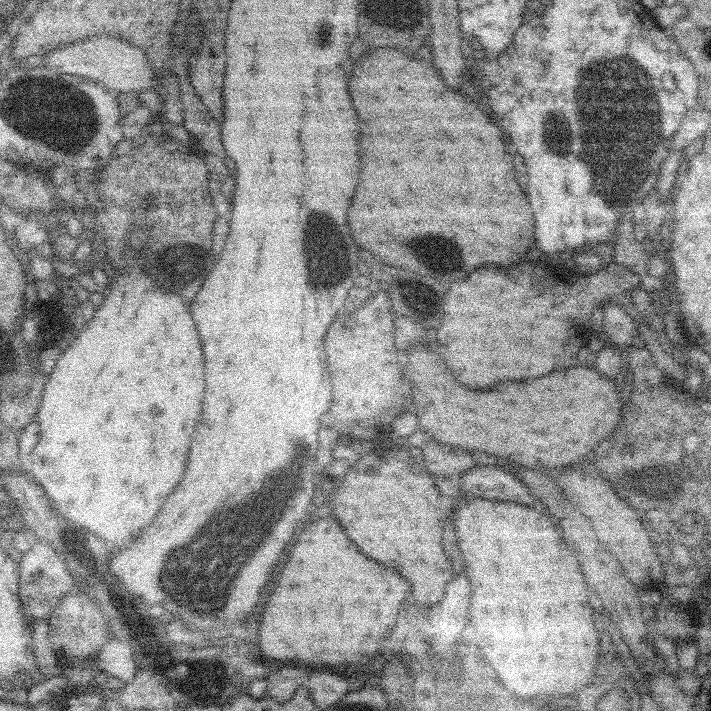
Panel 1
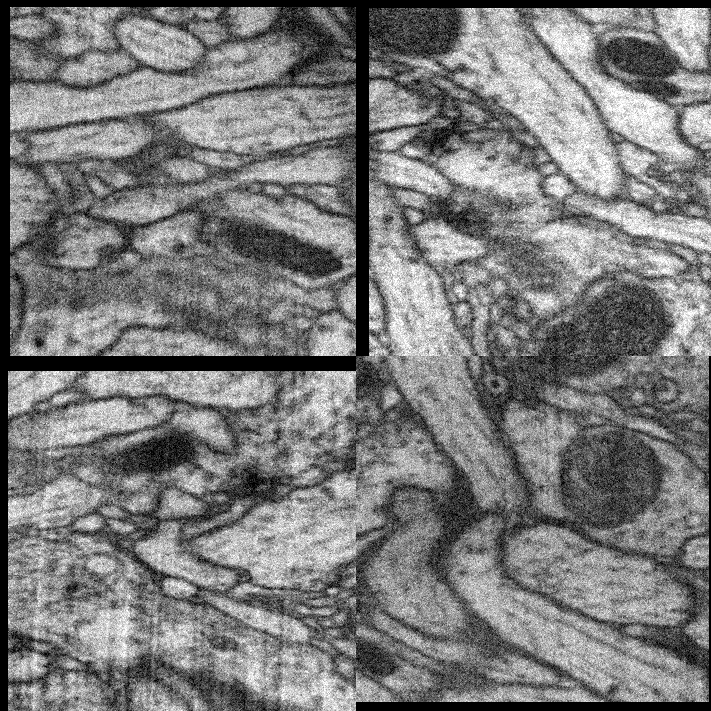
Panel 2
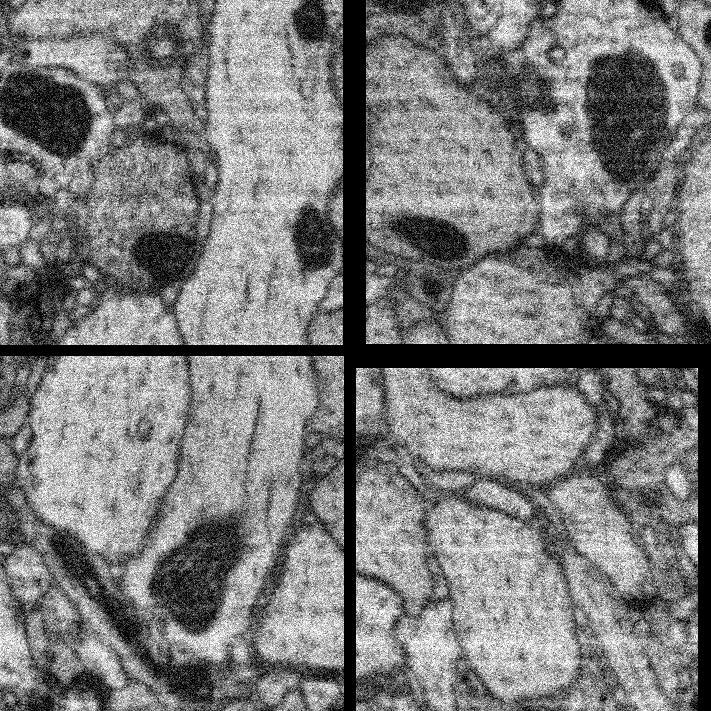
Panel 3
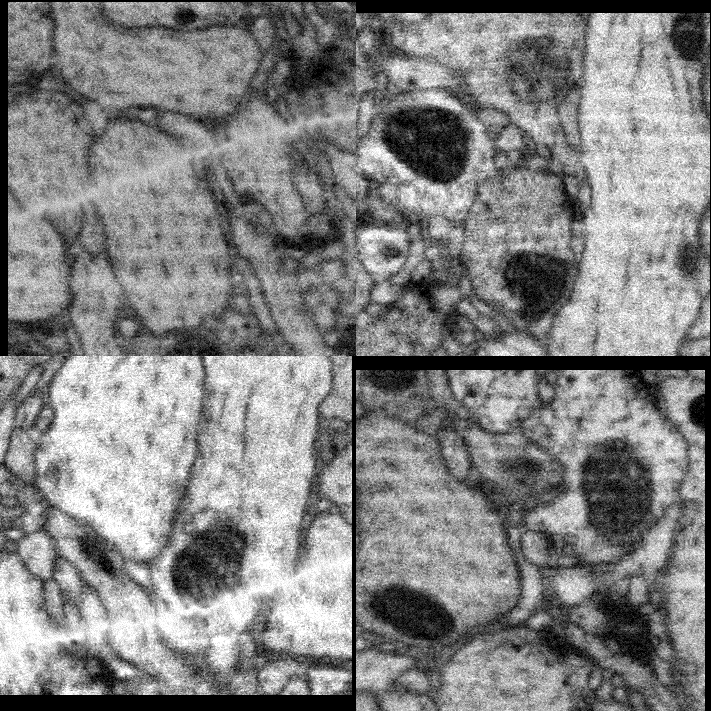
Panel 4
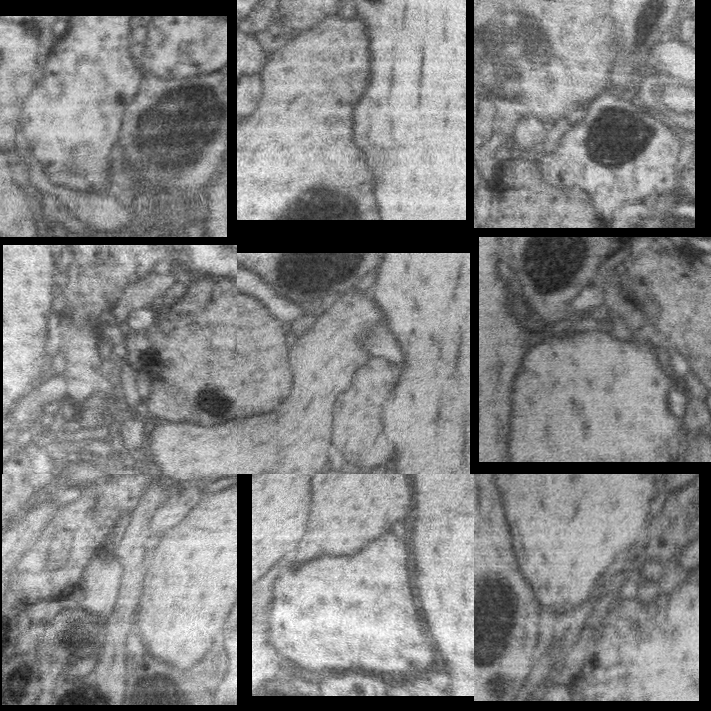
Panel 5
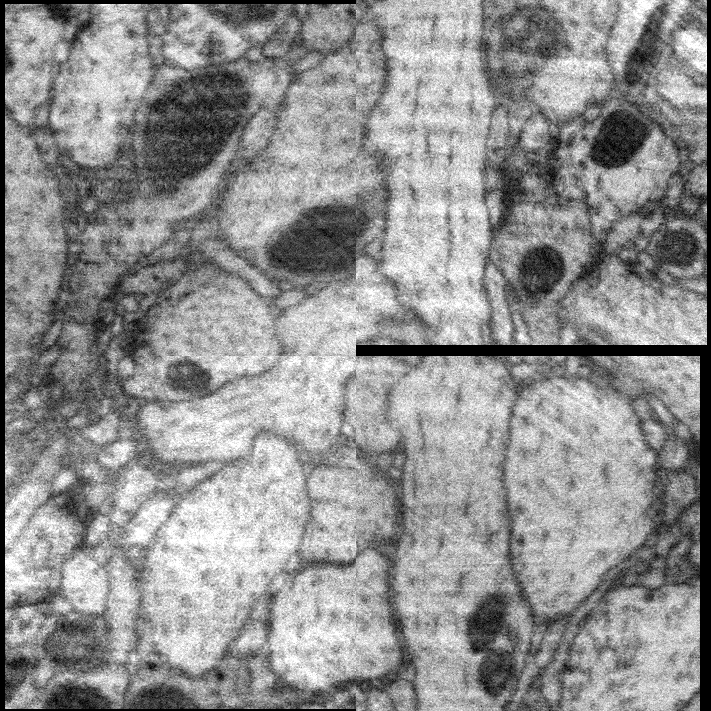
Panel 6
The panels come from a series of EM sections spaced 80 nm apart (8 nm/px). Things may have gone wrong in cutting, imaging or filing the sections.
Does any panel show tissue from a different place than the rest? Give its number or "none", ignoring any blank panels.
2

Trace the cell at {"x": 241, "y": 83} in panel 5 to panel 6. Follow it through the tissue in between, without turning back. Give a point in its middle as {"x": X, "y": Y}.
{"x": 259, "y": 129}

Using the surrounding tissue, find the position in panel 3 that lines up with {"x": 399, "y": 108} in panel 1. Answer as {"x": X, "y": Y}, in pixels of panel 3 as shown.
{"x": 409, "y": 96}

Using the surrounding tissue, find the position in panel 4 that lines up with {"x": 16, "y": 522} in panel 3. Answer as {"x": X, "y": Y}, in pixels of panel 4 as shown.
{"x": 33, "y": 504}

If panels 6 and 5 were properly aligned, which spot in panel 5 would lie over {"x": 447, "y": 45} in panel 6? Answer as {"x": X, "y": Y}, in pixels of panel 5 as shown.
{"x": 440, "y": 40}

